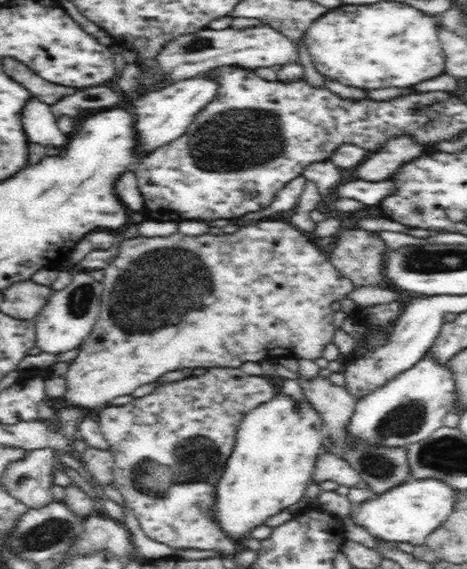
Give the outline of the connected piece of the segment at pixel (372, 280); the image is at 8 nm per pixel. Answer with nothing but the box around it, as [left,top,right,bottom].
[329,229,388,287]

